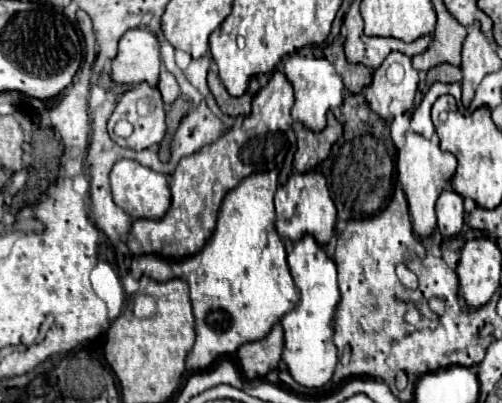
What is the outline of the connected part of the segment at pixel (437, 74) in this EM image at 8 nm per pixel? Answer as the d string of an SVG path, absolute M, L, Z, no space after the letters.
M441 64L439 68L431 68L427 72L427 84L431 86L435 82L443 82L443 84L461 82L461 70L457 66L451 66L451 64Z

